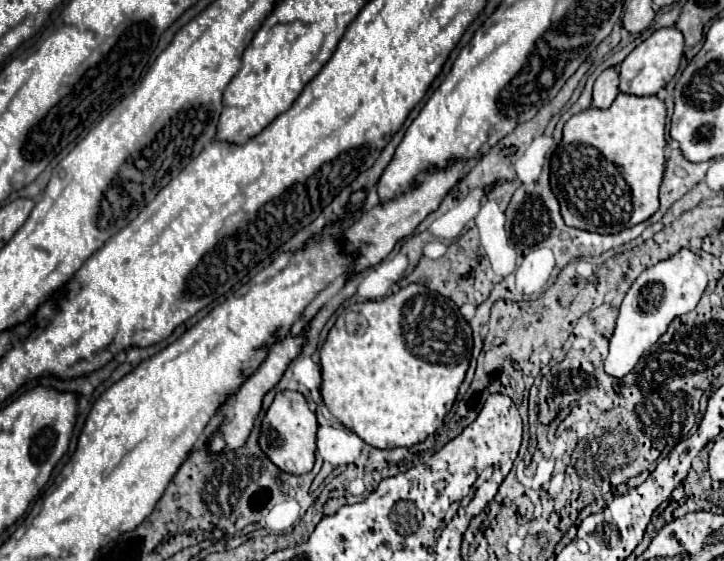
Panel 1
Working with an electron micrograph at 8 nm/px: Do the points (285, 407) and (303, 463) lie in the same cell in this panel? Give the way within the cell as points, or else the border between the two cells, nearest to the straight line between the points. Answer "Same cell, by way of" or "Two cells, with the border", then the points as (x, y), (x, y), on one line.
Same cell, by way of (289, 436)

